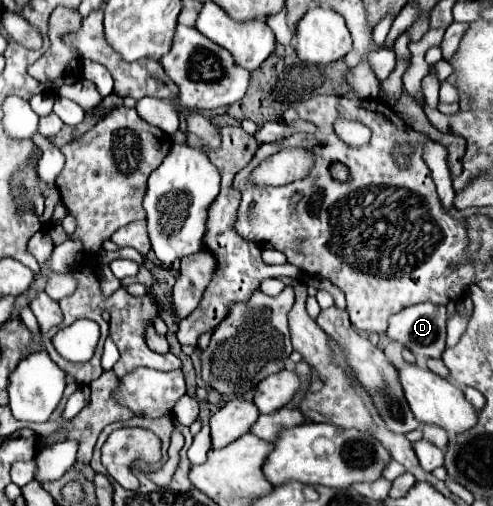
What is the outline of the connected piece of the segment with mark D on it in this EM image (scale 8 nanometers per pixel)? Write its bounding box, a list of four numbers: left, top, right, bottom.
[387,305,447,359]

